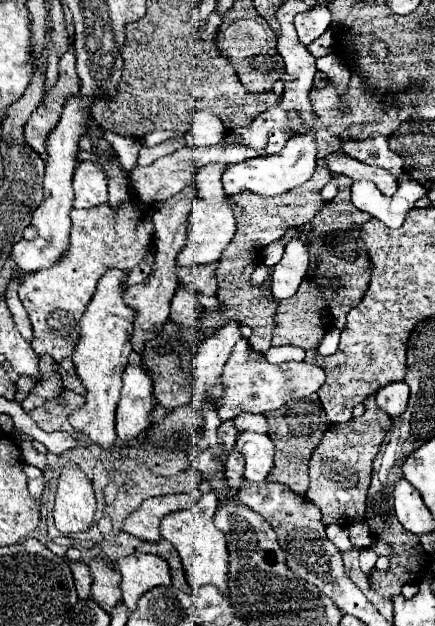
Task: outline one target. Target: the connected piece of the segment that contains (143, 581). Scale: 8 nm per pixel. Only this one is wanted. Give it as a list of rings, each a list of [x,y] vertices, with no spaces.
[[[132,554],[116,560],[116,568],[122,574],[122,598],[128,610],[136,610],[138,598],[154,588],[170,584],[170,566],[156,554]]]

